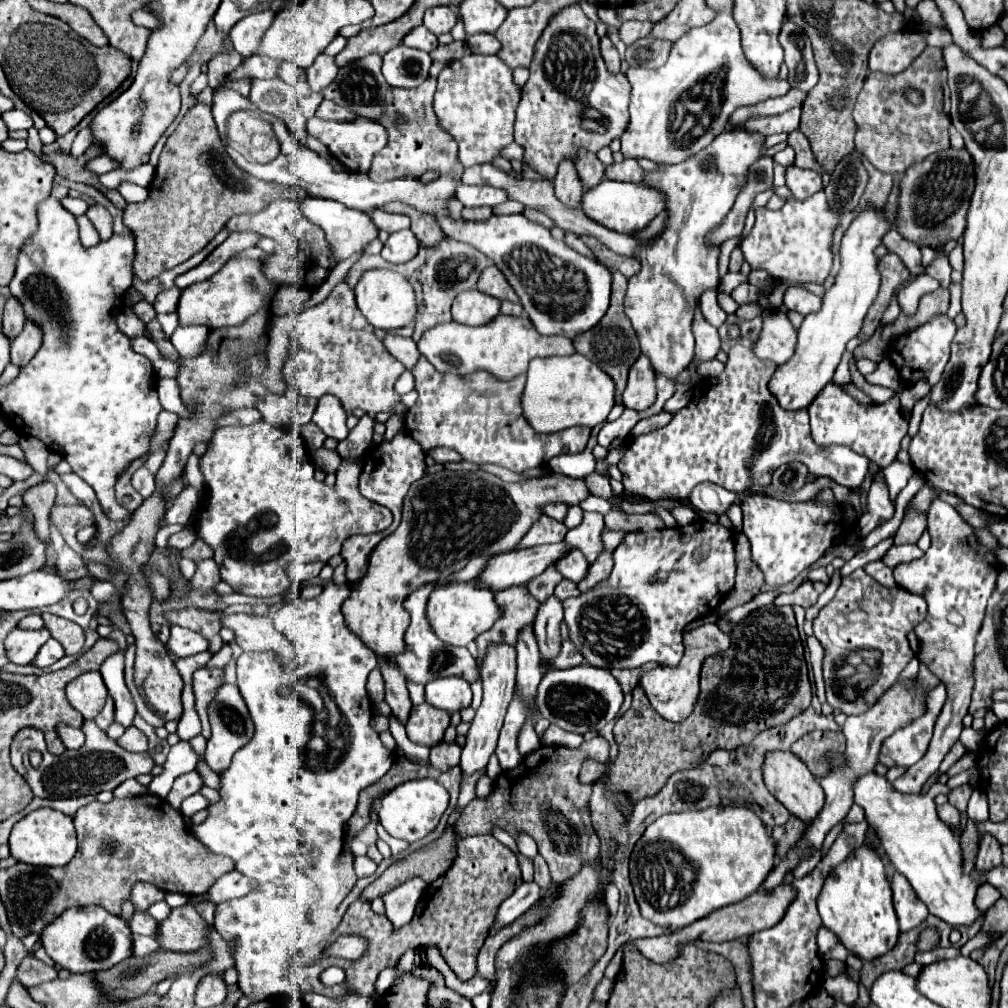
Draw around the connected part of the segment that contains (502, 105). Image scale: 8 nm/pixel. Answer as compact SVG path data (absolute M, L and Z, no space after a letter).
M468 54L450 62L438 76L434 108L440 126L458 142L458 158L464 166L492 162L504 144L514 142L514 112L520 102L520 88L512 80L512 70L496 56Z

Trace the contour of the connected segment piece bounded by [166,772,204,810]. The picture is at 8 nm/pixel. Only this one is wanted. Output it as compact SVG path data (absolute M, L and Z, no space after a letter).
M190 772L190 774L182 776L180 780L176 780L176 784L172 786L172 790L170 790L170 794L168 794L166 800L170 802L170 806L174 806L176 810L180 810L182 800L188 798L188 796L192 796L192 794L196 794L196 792L200 792L202 786L204 786L204 782L202 782L200 774L198 772Z

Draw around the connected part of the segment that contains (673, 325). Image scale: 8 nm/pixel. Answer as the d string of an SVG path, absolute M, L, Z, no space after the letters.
M736 126L722 132L696 156L674 166L660 164L656 172L646 172L644 184L660 188L666 194L670 220L668 232L654 238L652 248L640 252L638 260L642 262L642 270L628 280L624 308L640 340L642 354L648 356L656 376L662 374L676 380L676 376L692 362L692 318L698 296L706 288L718 286L718 248L708 248L704 236L730 212L738 192L746 184L748 168L762 156L762 152L764 136Z

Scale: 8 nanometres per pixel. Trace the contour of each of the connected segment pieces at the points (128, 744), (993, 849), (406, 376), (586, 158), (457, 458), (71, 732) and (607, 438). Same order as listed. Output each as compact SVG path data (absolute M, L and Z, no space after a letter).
M130 726L116 742L128 752L146 752L148 750L148 740L136 726Z
M984 834L980 840L980 850L978 850L978 858L976 858L976 872L984 874L994 866L1002 864L1002 850L996 838L992 838L990 834Z
M404 372L400 378L398 378L398 382L396 382L396 392L402 396L402 394L408 394L410 390L414 390L414 376L412 376L412 372Z
M586 152L584 156L580 156L580 160L576 160L576 172L584 184L584 188L594 188L596 184L600 184L602 180L606 180L606 174L604 174L604 166L602 162L592 156L590 152Z
M434 448L432 452L428 452L436 462L444 464L444 462L462 462L462 456L452 450L452 448Z
M60 726L58 728L58 734L60 734L60 738L62 738L62 742L64 742L64 746L68 750L76 750L76 748L80 748L84 744L84 732L78 732L74 728Z
M624 410L622 416L610 424L602 424L600 428L600 434L598 434L598 444L604 446L604 448L611 451L619 446L624 446L629 440L632 428L636 426L638 420L646 418L644 410L642 412L636 412L636 410Z

